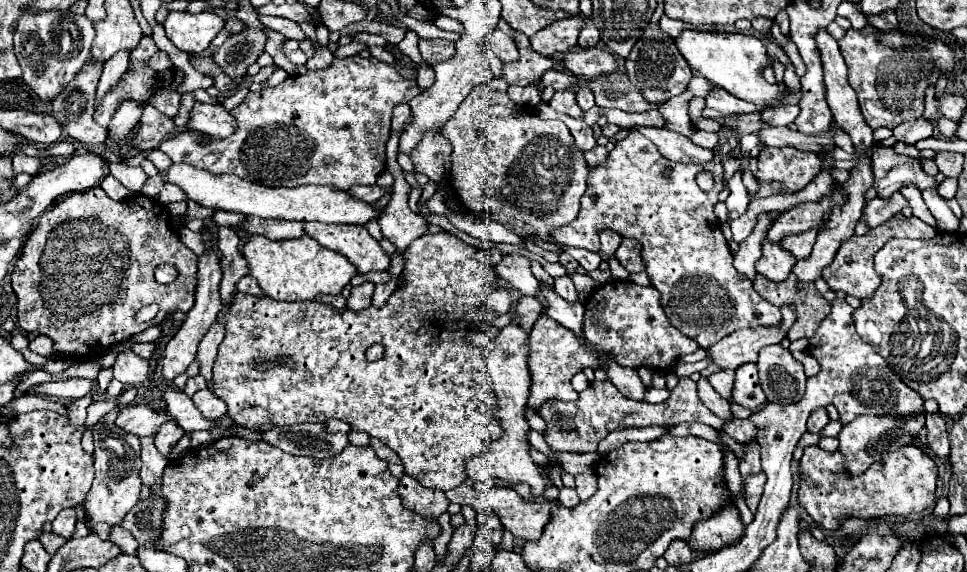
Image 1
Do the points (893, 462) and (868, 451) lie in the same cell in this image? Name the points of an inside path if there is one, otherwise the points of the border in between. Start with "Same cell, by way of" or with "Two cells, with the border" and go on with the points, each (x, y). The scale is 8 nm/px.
Two cells, with the border (866, 472), (870, 465), (874, 461), (879, 460), (883, 454), (887, 454), (887, 452), (893, 453), (904, 446)

